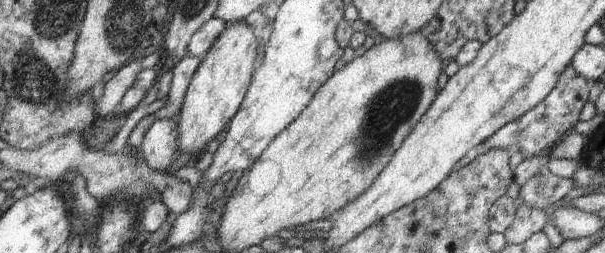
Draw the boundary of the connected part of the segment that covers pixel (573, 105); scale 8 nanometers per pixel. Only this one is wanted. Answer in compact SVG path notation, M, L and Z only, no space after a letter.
M571 65L567 66L556 82L555 88L545 97L545 100L487 137L482 142L481 154L493 149L505 149L512 152L519 151L525 157L532 157L549 150L551 146L561 141L567 132L573 130L577 122L581 120L580 112L588 101L588 87L588 80L577 74Z

